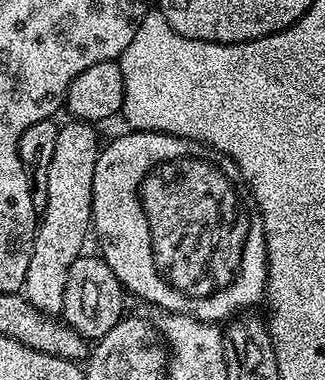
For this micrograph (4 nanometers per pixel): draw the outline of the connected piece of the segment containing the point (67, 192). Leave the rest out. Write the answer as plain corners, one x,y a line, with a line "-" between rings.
64,122
57,133
53,161
45,165
45,209
35,229
33,253
29,257
29,269
25,269
21,294
46,315
62,316
70,266
84,254
83,242
87,235
89,239
93,227
93,177
101,150
99,135
95,131
98,130
90,123

